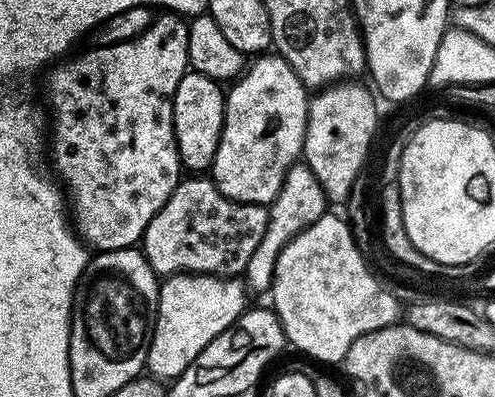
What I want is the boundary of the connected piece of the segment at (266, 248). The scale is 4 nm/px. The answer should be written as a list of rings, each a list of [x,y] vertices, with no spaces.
[[[296,162],[285,174],[279,192],[267,208],[265,234],[261,234],[261,243],[257,245],[257,250],[253,250],[253,258],[249,258],[247,263],[245,283],[252,293],[266,293],[270,289],[275,277],[275,263],[281,250],[294,236],[301,234],[301,230],[313,226],[317,218],[324,216],[328,211],[327,207],[327,196],[309,166],[305,162]]]

